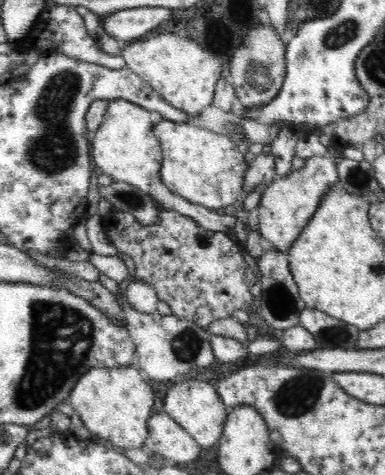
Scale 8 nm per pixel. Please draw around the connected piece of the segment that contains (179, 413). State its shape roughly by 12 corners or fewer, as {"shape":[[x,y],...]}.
{"shape":[[209,382],[168,389],[164,409],[202,447],[215,447],[228,409]]}

